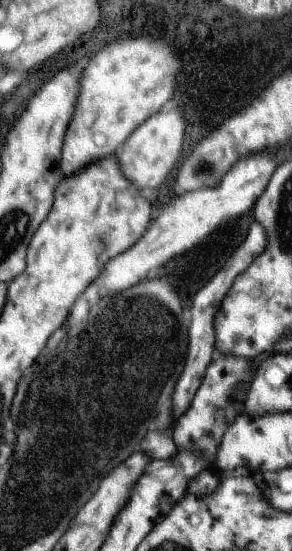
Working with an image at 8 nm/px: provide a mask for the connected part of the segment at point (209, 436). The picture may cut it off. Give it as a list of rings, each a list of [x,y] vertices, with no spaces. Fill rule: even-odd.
[[[229,354],[212,356],[187,410],[172,424],[171,439],[178,450],[187,451],[197,459],[209,461],[214,466],[216,449],[224,431],[242,411],[237,412],[231,405],[229,397],[241,386],[241,383],[245,385],[246,390],[249,387],[257,367],[255,365],[253,368],[251,362],[250,359],[233,357]]]

